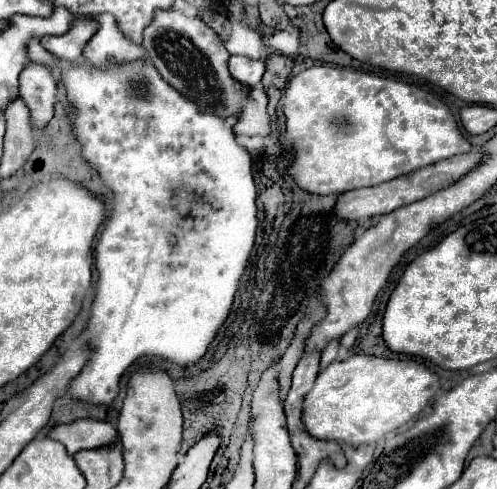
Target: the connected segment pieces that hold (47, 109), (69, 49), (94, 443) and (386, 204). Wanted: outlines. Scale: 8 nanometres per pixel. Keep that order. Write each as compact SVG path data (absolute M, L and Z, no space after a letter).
M30 61L20 73L20 97L32 111L34 127L44 127L52 119L56 103L56 77L52 71Z
M78 19L78 21L74 21L74 25L68 33L64 33L60 37L42 37L40 43L54 57L64 59L64 61L76 61L82 55L82 49L88 43L88 39L94 35L94 31L96 31L94 21Z
M78 419L66 425L58 425L48 433L50 439L60 441L68 455L74 455L82 449L94 449L114 443L116 429L106 421L94 421L94 419Z
M466 153L466 155L456 155L450 159L442 159L438 163L432 163L428 167L416 169L414 173L402 175L398 179L386 181L378 187L362 187L362 189L354 189L354 191L346 191L338 197L336 205L334 205L334 217L344 219L344 221L358 221L358 219L366 219L372 215L384 215L390 213L402 205L410 205L414 201L420 201L422 197L436 193L448 185L452 185L454 181L458 181L464 173L468 173L470 169L474 169L480 161L480 153Z

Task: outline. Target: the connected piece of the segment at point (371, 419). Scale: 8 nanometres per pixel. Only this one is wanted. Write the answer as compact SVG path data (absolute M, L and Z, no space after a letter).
M352 355L346 361L332 361L318 373L312 391L304 397L302 423L316 439L340 441L350 447L370 445L416 417L438 391L438 375L420 361Z

